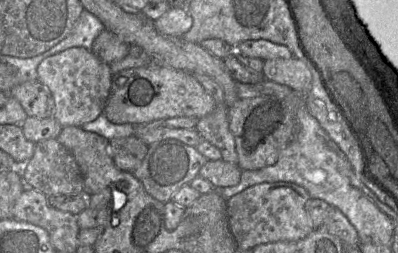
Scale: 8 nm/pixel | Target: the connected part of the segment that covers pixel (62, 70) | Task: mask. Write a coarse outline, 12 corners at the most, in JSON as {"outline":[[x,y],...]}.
{"outline":[[84,47],[43,59],[38,81],[61,126],[103,114],[110,64]]}

